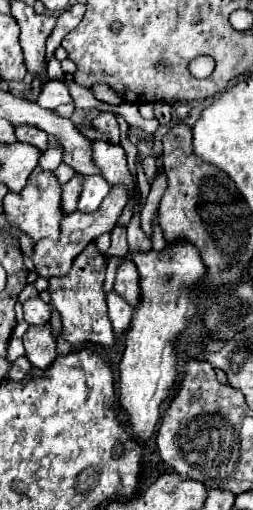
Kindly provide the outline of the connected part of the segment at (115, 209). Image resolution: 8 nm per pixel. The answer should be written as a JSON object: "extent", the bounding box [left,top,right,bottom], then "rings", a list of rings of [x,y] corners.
{"extent":[32,187,128,277],"rings":[[[112,187],[112,193],[106,197],[106,201],[100,205],[100,209],[98,209],[96,213],[84,215],[84,213],[80,213],[80,211],[74,211],[74,213],[66,215],[64,221],[62,221],[62,235],[60,235],[58,241],[38,241],[38,243],[34,245],[32,263],[34,263],[34,267],[36,267],[36,273],[38,273],[40,277],[60,277],[60,275],[68,273],[68,269],[70,269],[74,257],[80,255],[82,249],[84,249],[90,241],[94,241],[94,239],[98,239],[100,235],[110,233],[110,231],[114,229],[118,217],[122,215],[122,209],[126,207],[126,199],[128,199],[128,197],[124,197],[124,189]]]}

